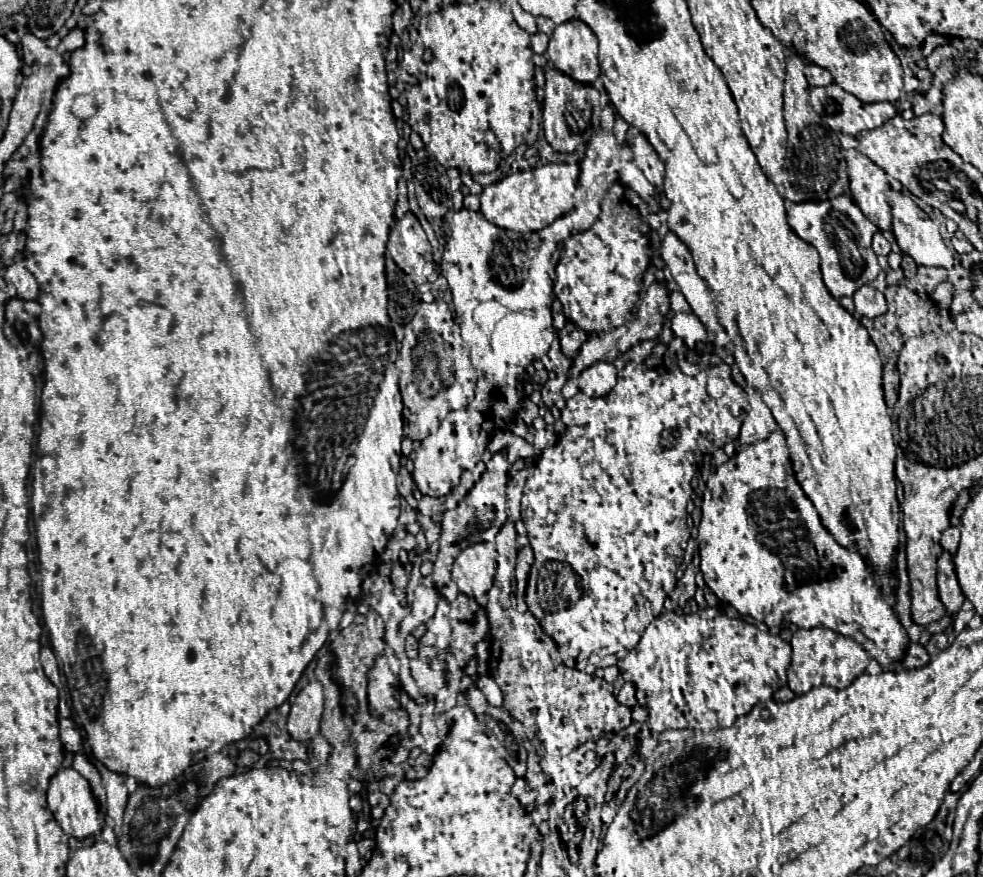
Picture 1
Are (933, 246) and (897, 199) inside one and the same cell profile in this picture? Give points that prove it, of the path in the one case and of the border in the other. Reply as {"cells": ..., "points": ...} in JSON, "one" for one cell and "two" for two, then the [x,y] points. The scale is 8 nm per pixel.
{"cells":"one","points":[[916,224]]}

